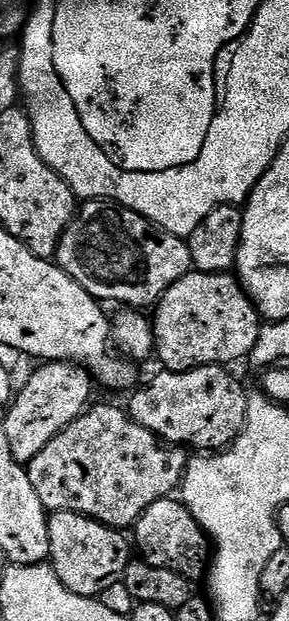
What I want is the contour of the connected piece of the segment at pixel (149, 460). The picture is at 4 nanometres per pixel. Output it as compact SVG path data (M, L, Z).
M97 404L88 407L64 432L54 436L49 446L26 465L26 470L33 490L37 490L37 498L41 498L48 513L76 512L90 520L100 520L109 528L127 530L150 504L170 497L180 487L189 456L183 453L186 451L182 447L168 446L155 433L131 419L124 409L122 412L111 404Z

